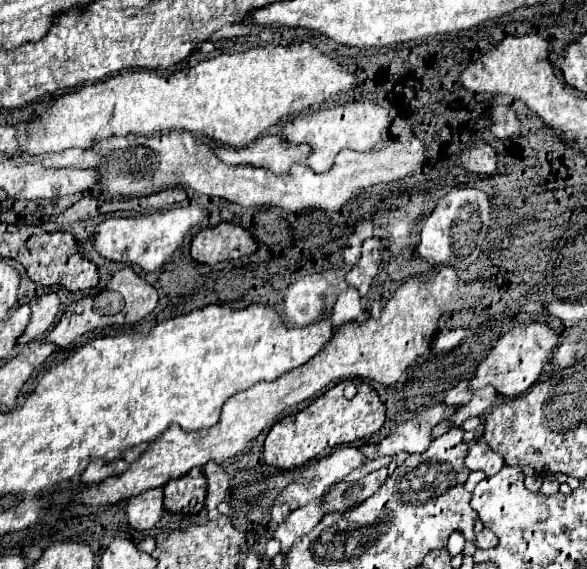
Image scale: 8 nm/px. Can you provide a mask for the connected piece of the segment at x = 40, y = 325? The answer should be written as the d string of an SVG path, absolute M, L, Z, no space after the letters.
M56 293L40 295L40 297L34 297L30 301L30 309L32 309L30 323L28 323L26 331L18 339L18 343L22 343L22 345L42 337L52 327L54 319L58 315L58 309L60 309L60 299L58 299Z

